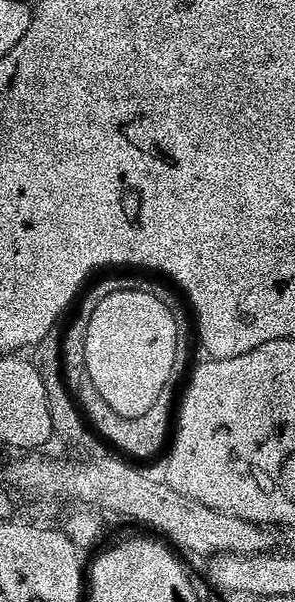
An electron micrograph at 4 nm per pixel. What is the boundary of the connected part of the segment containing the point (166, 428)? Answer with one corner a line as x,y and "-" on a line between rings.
86,375
80,377
79,393
77,389
77,404
82,410
83,416
94,432
96,429
113,448
120,449
123,452
120,454
124,458
144,463
143,461
149,460
150,457
157,456
163,448
163,452
168,448
169,438
173,433
173,414
177,409
177,397
174,397
174,392
163,393
145,416
129,419
128,417
117,415
117,411
113,411
113,407
109,407
109,403
105,403
105,399
101,399
101,395
94,383
91,382
90,377

